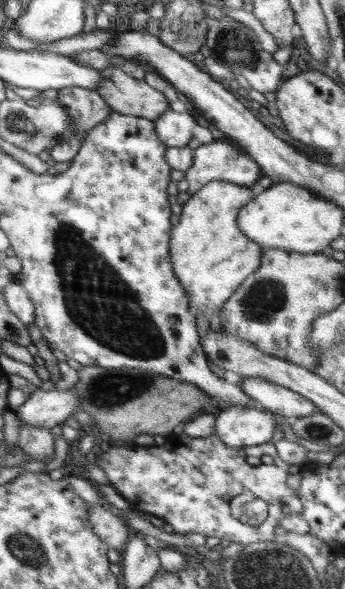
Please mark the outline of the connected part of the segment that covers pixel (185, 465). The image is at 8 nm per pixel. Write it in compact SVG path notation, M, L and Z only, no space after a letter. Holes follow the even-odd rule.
M184 431L173 433L173 444L165 442L157 446L137 446L135 448L117 445L106 452L94 454L92 460L99 466L110 485L115 488L131 505L131 508L160 518L165 524L171 525L177 533L200 533L208 537L234 541L243 545L255 542L274 541L275 529L285 515L301 515L303 506L295 490L291 490L285 483L289 477L289 464L285 463L276 452L272 442L256 446L231 447L225 445L215 432L207 437L191 437ZM251 491L257 498L267 501L267 519L256 526L241 523L232 517L229 502L223 500L223 495L235 497L241 493Z

